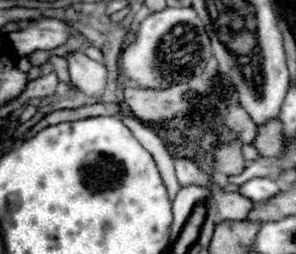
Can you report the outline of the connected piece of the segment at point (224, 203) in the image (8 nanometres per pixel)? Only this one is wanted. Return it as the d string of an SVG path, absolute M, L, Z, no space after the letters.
M213 184L213 198L217 202L217 212L223 220L245 220L249 210L253 208L251 200L245 200L237 192L223 192L217 184Z

